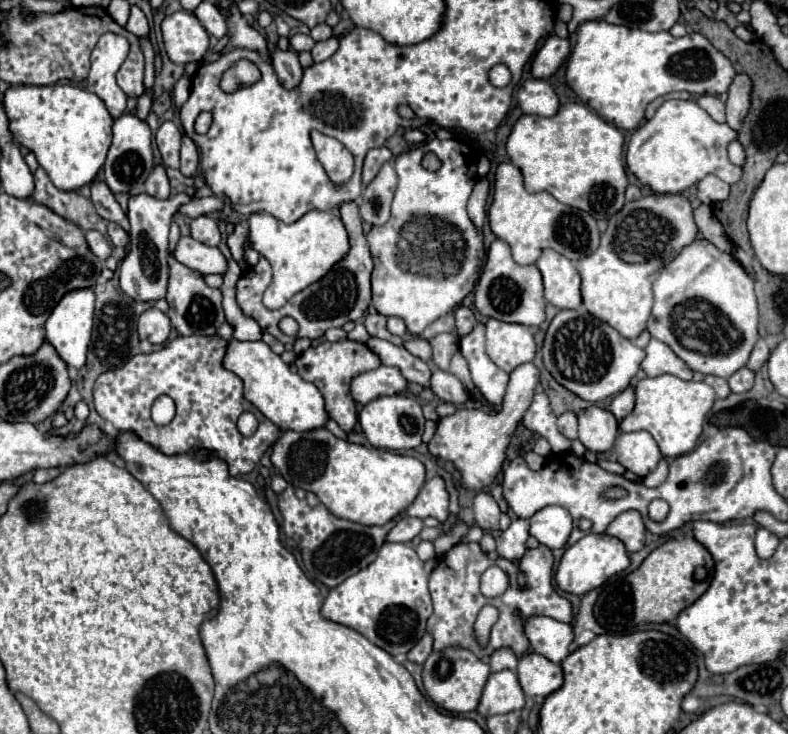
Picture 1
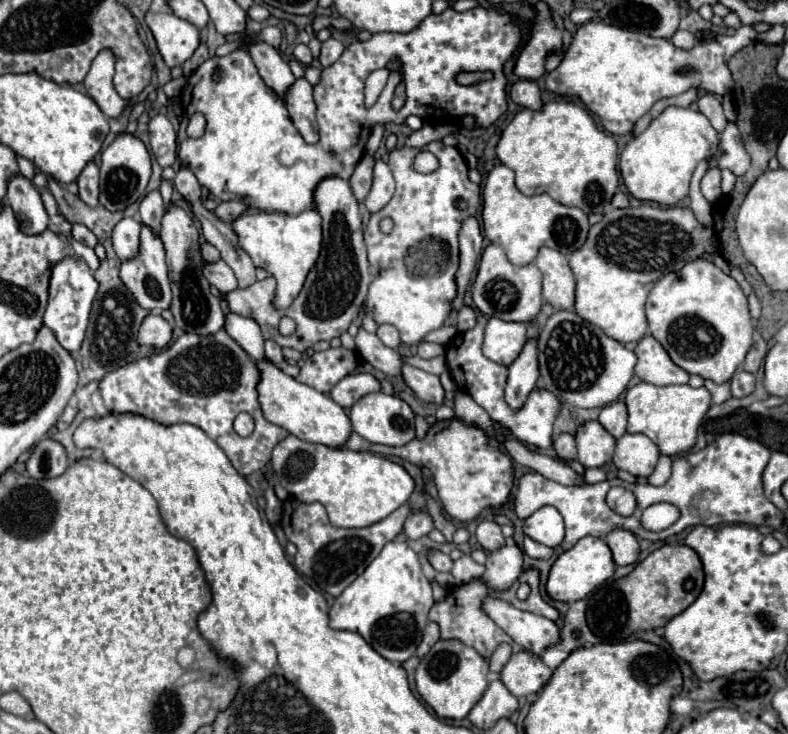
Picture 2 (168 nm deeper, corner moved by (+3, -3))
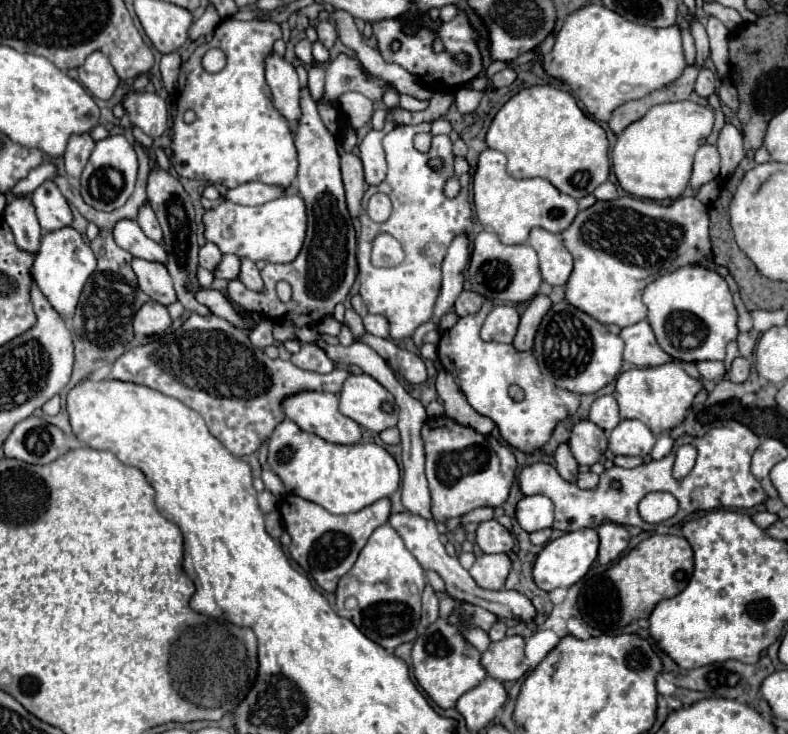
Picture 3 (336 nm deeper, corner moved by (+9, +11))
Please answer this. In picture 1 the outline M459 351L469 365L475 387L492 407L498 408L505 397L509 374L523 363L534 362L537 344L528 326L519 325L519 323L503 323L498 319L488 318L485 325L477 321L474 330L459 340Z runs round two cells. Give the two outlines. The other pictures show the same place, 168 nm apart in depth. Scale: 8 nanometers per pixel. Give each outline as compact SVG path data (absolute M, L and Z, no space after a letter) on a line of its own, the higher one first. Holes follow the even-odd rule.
M488 318L485 337L486 353L505 373L512 373L523 363L534 362L537 344L528 326Z
M478 322L474 330L459 340L459 351L469 365L472 382L492 407L500 407L505 397L509 374L496 366L486 353L485 325Z

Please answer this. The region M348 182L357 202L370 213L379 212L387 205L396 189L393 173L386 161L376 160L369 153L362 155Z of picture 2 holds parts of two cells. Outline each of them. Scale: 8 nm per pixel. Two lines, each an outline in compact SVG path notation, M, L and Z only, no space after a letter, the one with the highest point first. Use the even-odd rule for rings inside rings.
M364 153L357 166L355 166L351 179L348 180L355 199L362 205L365 197L369 195L369 191L371 191L372 188L375 160L376 158L374 158L373 155Z
M375 160L372 188L369 195L365 197L362 205L363 210L370 213L379 212L389 203L395 189L396 182L386 161Z

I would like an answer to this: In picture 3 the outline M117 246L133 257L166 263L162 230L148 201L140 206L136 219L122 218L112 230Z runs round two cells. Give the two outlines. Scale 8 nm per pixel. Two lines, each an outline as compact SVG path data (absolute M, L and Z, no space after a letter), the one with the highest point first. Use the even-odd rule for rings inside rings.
M146 201L143 206L140 206L136 222L139 223L141 230L143 230L148 238L152 238L157 243L162 243L161 227L148 201Z
M136 219L118 220L113 227L112 236L117 246L129 252L133 257L166 263L166 253L162 243L148 238Z

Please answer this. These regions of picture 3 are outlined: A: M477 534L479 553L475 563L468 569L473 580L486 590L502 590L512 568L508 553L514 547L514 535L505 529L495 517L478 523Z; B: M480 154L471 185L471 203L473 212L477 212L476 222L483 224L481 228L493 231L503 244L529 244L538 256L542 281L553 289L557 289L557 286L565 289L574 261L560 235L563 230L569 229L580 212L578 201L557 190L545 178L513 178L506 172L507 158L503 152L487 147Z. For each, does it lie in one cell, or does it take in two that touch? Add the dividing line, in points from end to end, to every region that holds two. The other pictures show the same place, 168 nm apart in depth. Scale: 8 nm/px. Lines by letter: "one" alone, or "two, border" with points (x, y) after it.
A: two, border (479, 552), (494, 553), (505, 551), (507, 553)
B: two, border (559, 235), (542, 227), (533, 227), (529, 232), (526, 242)

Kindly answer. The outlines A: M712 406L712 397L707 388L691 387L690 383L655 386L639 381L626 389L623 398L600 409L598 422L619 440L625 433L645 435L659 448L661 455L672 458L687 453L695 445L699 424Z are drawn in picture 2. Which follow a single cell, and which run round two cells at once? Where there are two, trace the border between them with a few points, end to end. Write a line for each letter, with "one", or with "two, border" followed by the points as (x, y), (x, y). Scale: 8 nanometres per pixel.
A: two, border (623, 398), (627, 413), (626, 432)

